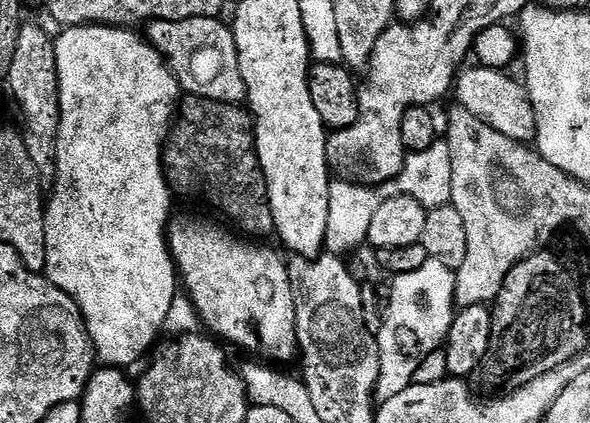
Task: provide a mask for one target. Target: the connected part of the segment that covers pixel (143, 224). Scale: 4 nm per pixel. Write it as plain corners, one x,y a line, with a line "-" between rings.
89,25
86,27
65,27
55,36
58,65
58,85
61,97
61,127
57,137
57,181
55,191
46,199
44,228
46,229
46,265
43,274
62,293
66,293
78,305
84,315
84,324
92,338
97,360
105,368
129,369
152,346
157,346
156,338
165,330
164,322
170,305
178,294
178,272
172,253
168,249
168,236
174,192
168,186
164,175
164,141
174,122
178,104
182,99
182,88
176,74
166,60
152,48
147,38
135,35
135,30
107,25

